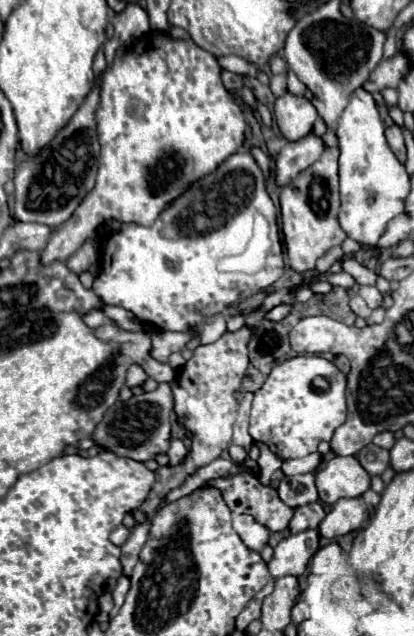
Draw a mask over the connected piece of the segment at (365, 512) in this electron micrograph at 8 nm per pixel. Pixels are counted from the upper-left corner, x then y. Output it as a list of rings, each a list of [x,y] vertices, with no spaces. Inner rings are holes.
[[[362,497],[340,499],[336,505],[332,505],[332,511],[320,523],[318,533],[320,537],[326,537],[326,539],[346,535],[354,529],[360,529],[370,519],[372,513],[374,513],[374,507],[366,505]]]

